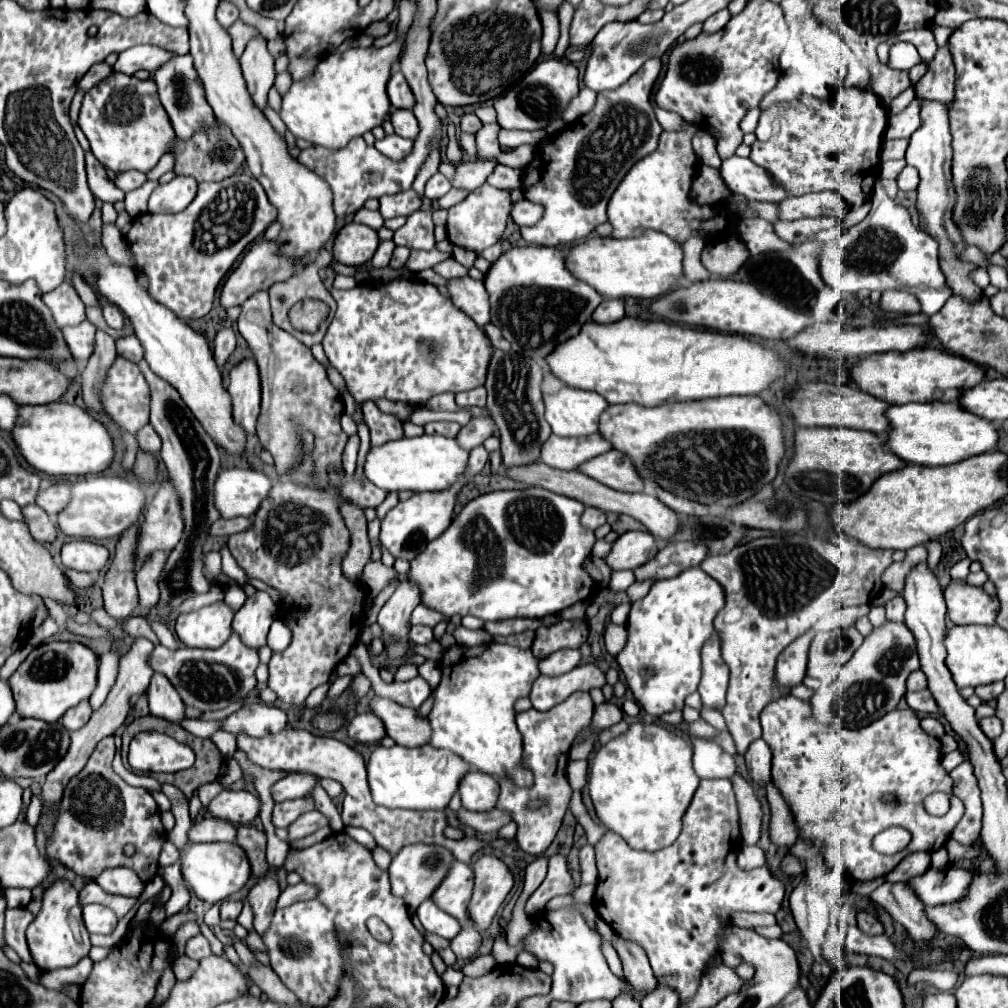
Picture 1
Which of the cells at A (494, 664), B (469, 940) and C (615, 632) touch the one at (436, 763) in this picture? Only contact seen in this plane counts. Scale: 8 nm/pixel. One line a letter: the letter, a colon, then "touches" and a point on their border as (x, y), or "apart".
A: touches (453, 753)
B: apart
C: apart

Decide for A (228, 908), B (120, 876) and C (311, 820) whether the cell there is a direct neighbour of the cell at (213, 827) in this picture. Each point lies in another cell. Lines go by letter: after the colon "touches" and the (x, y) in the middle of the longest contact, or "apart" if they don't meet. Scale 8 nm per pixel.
A: apart
B: apart
C: apart

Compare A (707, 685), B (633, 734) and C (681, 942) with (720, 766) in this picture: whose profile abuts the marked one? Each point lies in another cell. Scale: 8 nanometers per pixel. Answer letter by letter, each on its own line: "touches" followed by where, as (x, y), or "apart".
A: apart
B: touches (692, 756)
C: touches (715, 778)

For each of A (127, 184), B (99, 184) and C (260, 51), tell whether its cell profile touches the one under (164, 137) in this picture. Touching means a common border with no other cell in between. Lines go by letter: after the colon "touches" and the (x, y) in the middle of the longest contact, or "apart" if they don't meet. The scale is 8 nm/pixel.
A: touches (132, 168)
B: touches (98, 159)
C: apart

